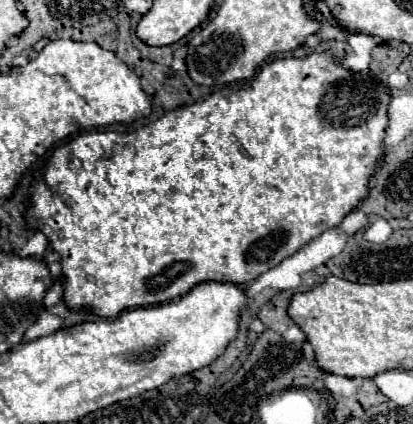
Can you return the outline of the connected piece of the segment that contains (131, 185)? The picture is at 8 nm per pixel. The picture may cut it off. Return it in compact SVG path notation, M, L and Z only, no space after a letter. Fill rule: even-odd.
M323 51L299 59L275 59L263 65L255 79L243 85L245 87L227 85L199 103L165 113L159 121L145 125L139 131L83 131L71 143L55 149L53 157L47 161L43 175L31 187L33 205L27 211L27 227L45 233L49 245L61 255L61 267L65 275L63 299L71 309L91 307L101 317L117 317L125 309L153 307L183 297L191 287L203 281L231 281L237 285L245 285L261 273L277 267L283 259L291 257L295 251L299 251L303 245L307 245L327 229L337 227L343 217L353 211L361 199L365 199L369 179L375 175L385 151L383 141L389 121L387 105L391 101L391 95L383 91L381 81L373 81L369 79L369 75L363 77L363 73L345 69L333 59L331 51ZM125 139L129 139L131 143L121 145L121 141Z

